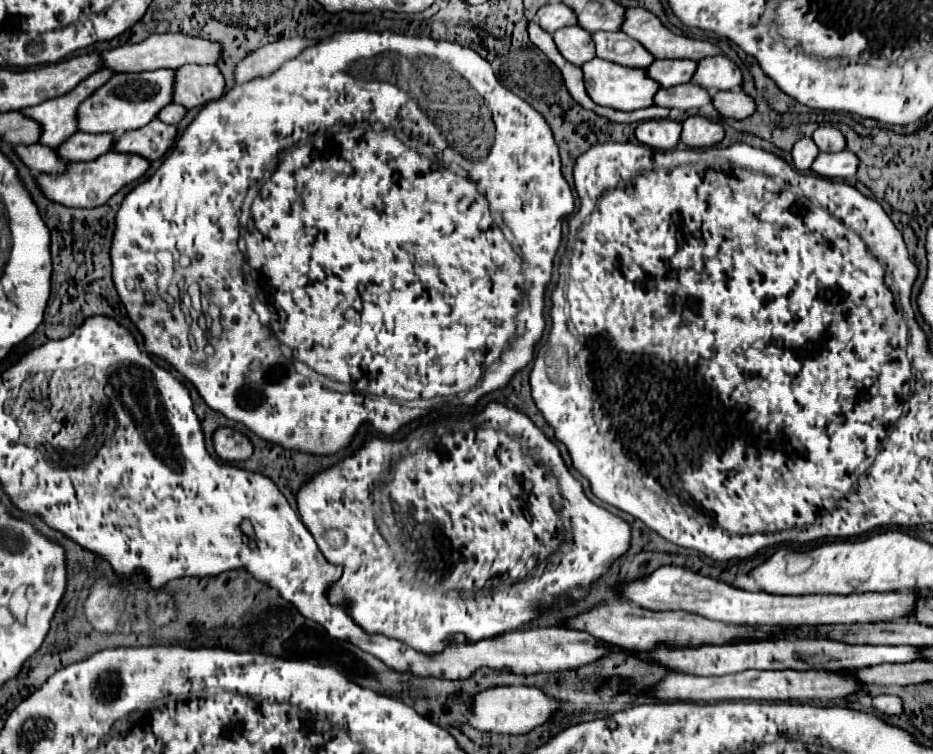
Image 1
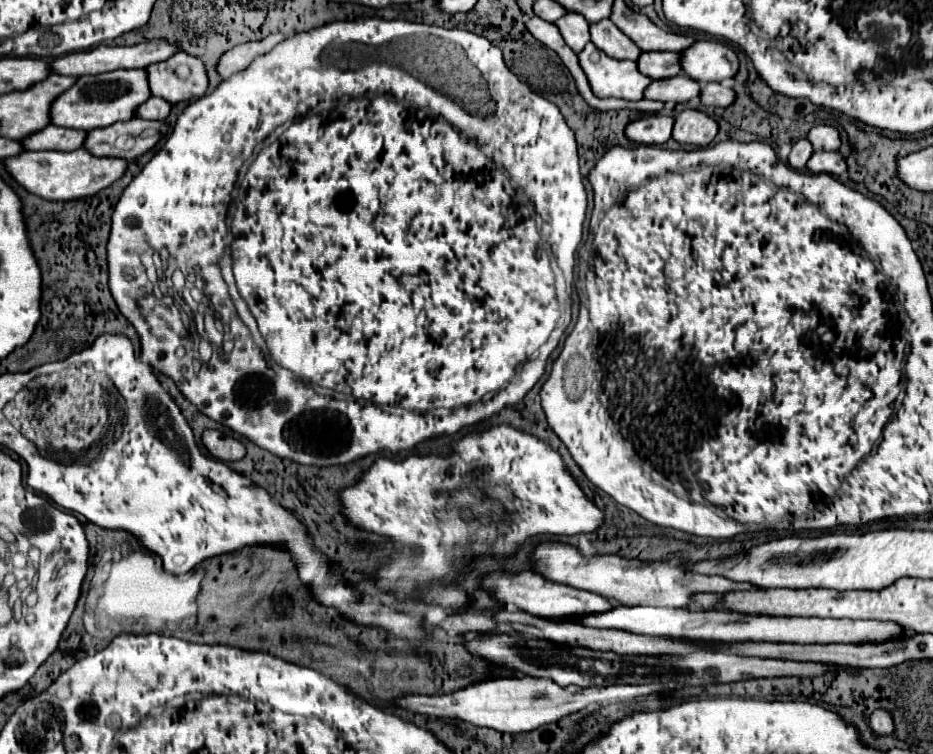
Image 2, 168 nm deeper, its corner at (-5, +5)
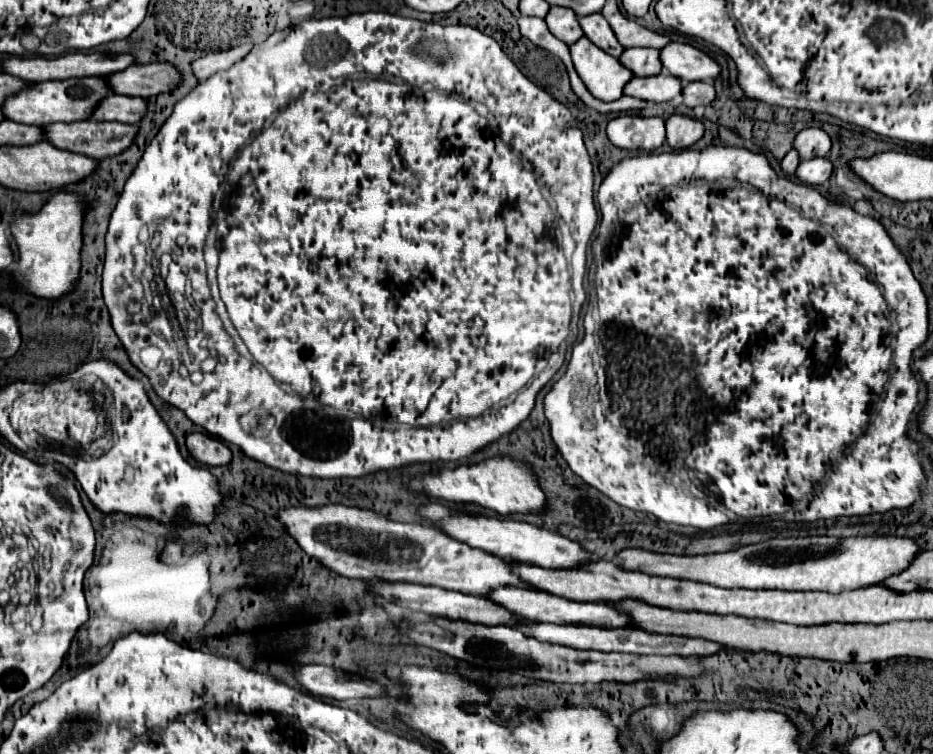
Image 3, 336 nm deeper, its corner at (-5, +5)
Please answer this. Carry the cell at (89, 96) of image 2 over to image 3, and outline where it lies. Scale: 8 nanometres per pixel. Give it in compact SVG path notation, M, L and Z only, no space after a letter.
M69 78L69 80L51 80L43 84L29 84L23 92L7 96L3 102L3 116L31 126L45 126L53 122L77 122L87 120L101 98L109 94L103 78Z

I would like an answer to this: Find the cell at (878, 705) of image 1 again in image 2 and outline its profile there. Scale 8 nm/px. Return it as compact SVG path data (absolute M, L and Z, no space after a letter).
M879 708L877 712L873 712L871 718L869 718L869 722L871 722L871 728L873 728L875 734L891 734L893 732L891 714L883 712L883 708Z

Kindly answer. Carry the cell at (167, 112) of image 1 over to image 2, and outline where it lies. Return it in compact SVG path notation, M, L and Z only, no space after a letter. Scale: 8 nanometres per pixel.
M149 98L149 102L141 104L137 110L139 118L149 118L149 120L165 120L171 114L173 104L165 102L163 98Z

